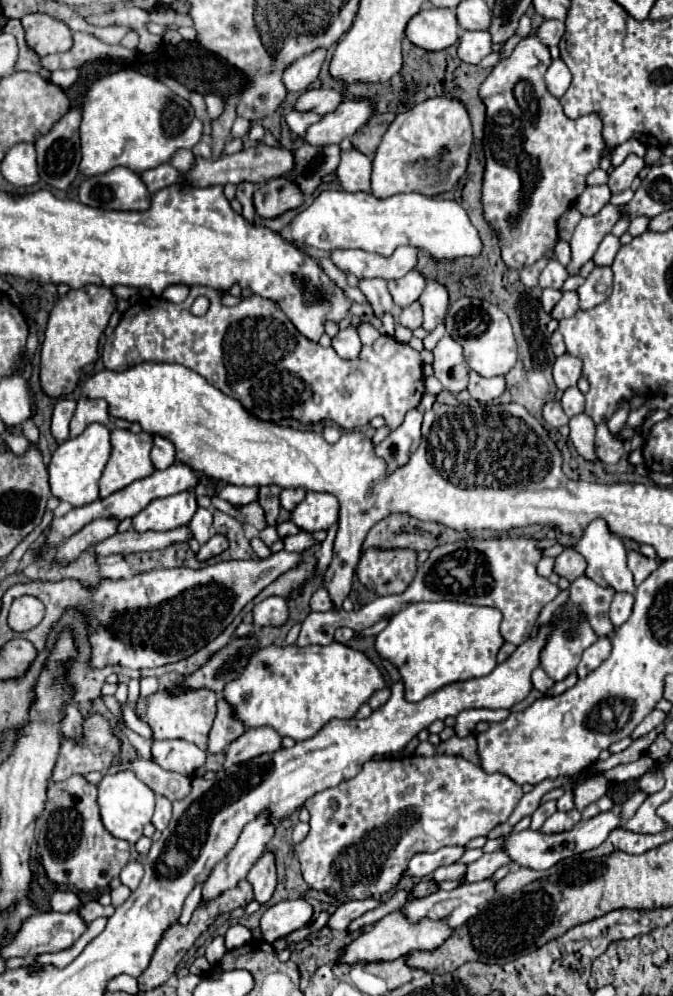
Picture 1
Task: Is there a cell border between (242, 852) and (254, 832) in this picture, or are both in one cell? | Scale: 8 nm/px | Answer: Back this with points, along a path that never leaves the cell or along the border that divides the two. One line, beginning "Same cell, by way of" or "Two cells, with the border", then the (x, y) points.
Same cell, by way of (250, 843)

